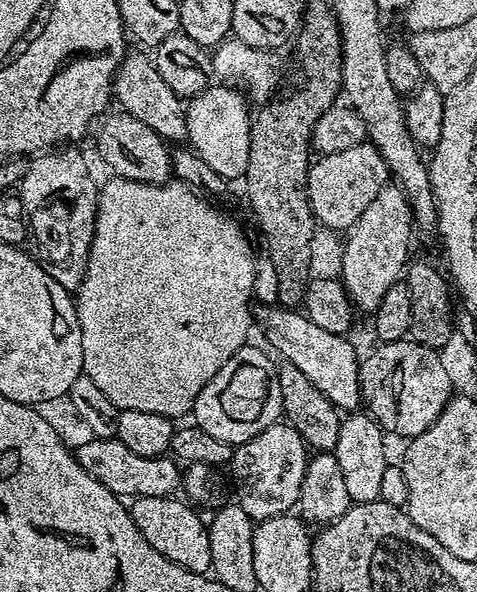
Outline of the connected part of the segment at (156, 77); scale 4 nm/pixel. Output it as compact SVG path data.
M134 52L127 53L118 65L114 74L114 85L112 87L113 97L119 102L121 109L127 114L136 116L136 120L144 120L152 132L156 132L167 143L182 144L186 142L186 112L183 99L174 95L172 88L164 84L164 76L154 66L149 57L141 58Z

